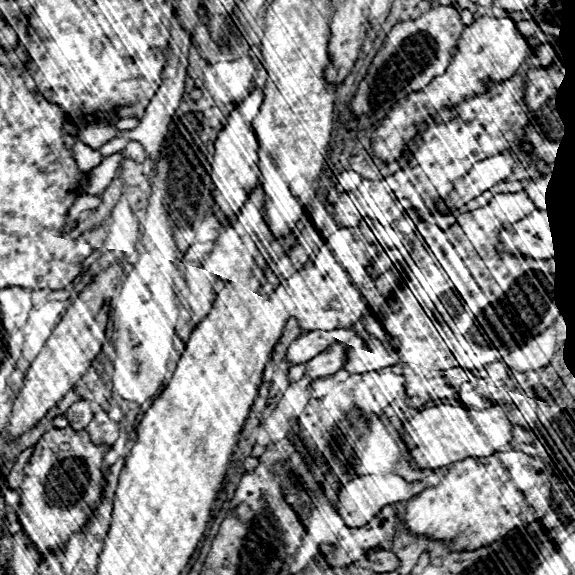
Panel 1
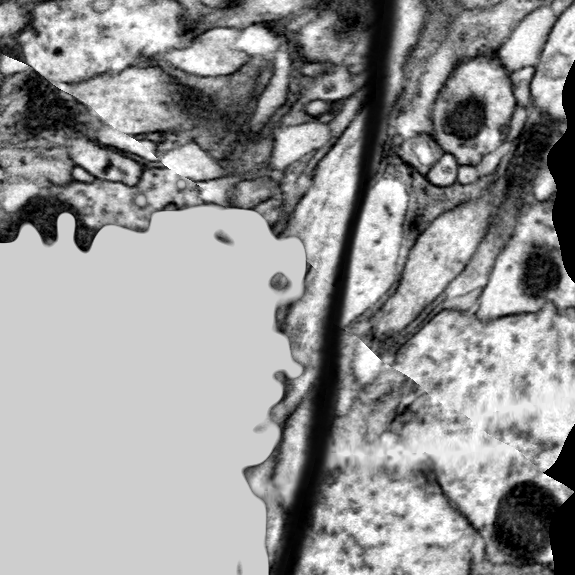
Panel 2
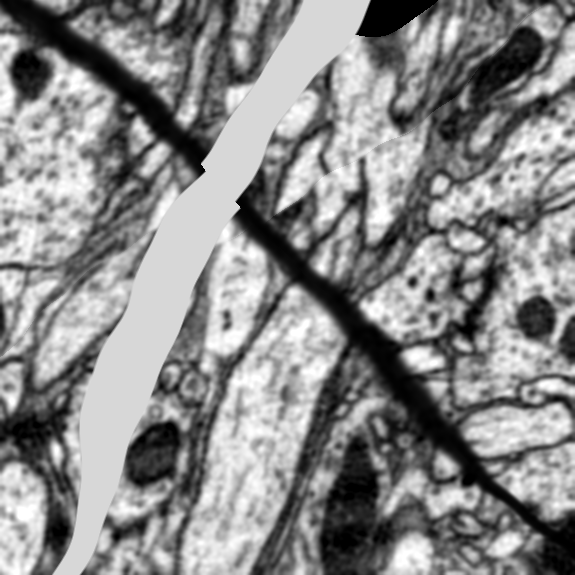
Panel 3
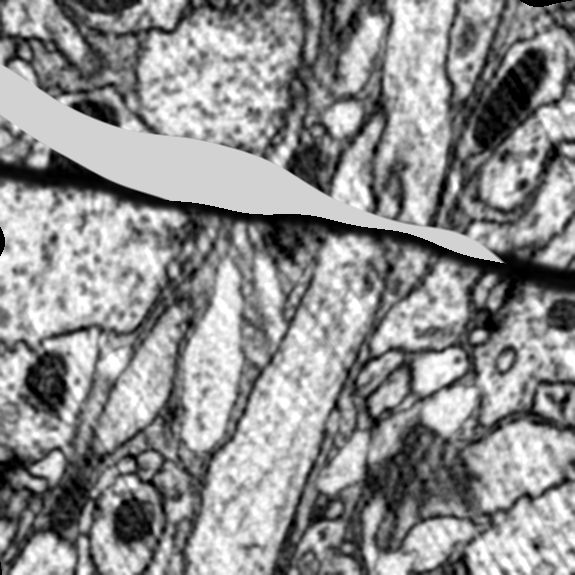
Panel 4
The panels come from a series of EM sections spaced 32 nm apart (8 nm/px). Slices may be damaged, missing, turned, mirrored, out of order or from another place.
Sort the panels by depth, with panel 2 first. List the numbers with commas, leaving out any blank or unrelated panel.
2, 4, 1, 3

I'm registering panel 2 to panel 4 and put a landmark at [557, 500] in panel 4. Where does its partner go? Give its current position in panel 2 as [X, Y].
[78, 66]

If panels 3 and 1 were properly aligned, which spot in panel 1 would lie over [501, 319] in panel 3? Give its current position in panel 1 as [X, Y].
[415, 307]

